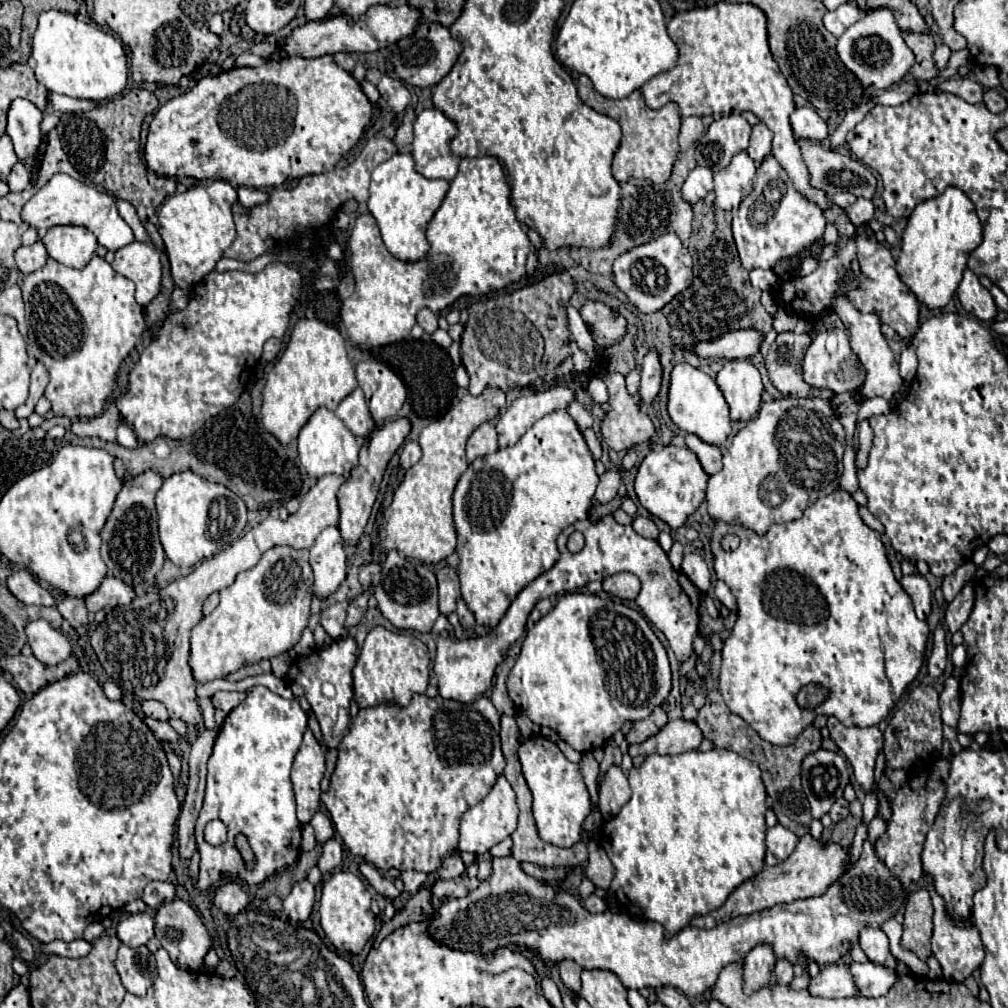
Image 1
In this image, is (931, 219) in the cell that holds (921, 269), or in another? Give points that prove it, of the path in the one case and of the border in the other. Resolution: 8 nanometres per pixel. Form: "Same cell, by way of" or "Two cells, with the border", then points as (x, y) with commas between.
Same cell, by way of (928, 246)

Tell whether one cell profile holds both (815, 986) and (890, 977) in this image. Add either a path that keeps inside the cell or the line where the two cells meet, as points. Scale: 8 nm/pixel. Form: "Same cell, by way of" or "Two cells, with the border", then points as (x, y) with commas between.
Two cells, with the border (850, 961), (851, 973), (854, 975), (855, 983), (858, 984), (859, 991), (862, 992), (862, 998)

